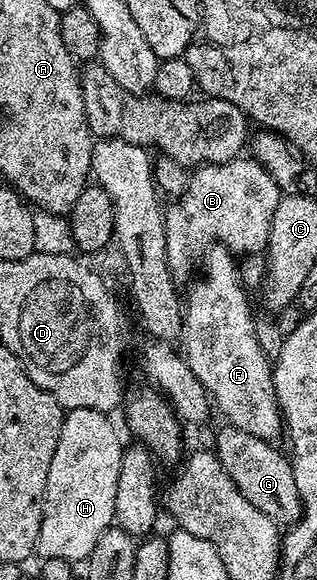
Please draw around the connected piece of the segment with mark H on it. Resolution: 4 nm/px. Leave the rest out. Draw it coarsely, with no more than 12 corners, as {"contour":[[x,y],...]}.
{"contour":[[71,409],[36,552],[84,562],[115,521],[123,440]]}

